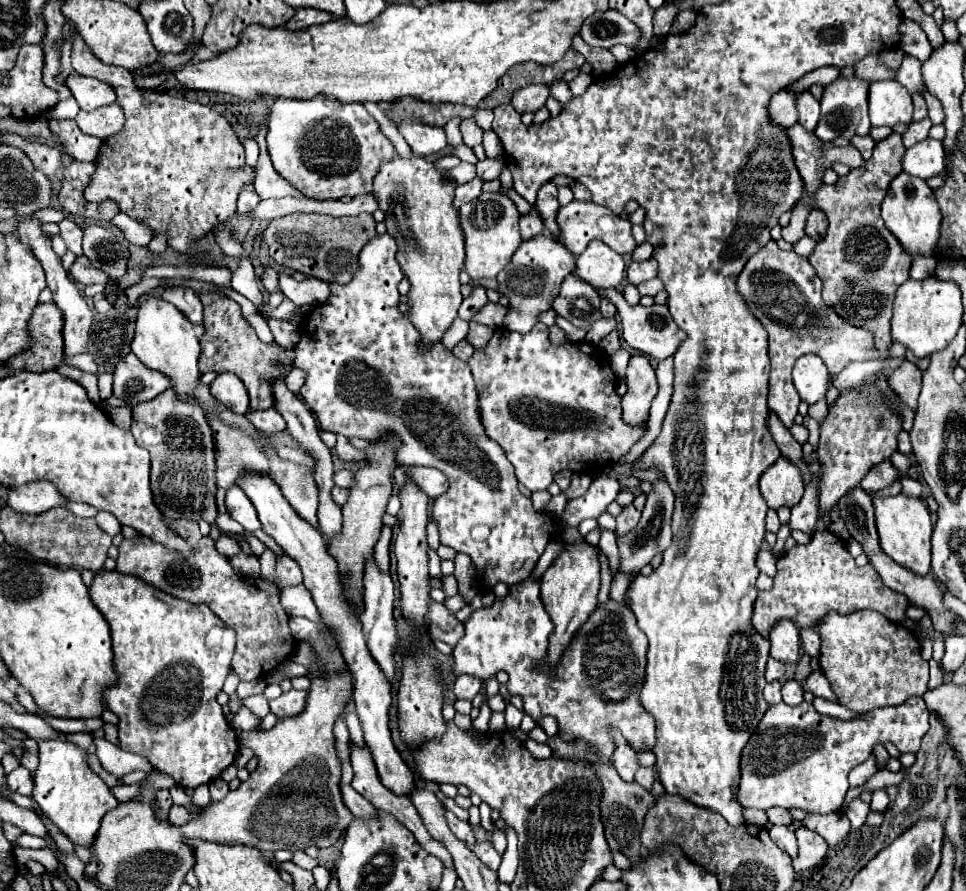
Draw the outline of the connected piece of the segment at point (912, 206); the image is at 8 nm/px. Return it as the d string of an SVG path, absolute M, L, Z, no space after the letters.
M901 172L899 176L895 176L895 180L891 180L887 196L883 200L881 216L885 220L885 226L899 238L899 242L911 256L915 256L915 254L931 256L931 252L935 250L935 244L939 240L941 212L939 212L939 204L935 200L935 196L933 196L933 190L925 184L925 180L915 178L907 172Z

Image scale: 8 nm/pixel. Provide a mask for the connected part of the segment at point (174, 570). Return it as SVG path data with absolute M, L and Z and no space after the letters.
M175 520L171 522L171 528L189 542L195 554L183 556L163 544L153 542L147 536L137 534L135 538L121 542L117 572L137 576L181 600L207 604L227 626L235 628L237 646L231 660L231 670L239 680L257 680L275 670L291 656L295 648L295 640L289 630L289 616L279 602L279 594L283 586L297 586L303 582L299 564L289 556L279 556L275 582L263 578L245 578L233 572L231 562L215 550L215 542L211 538L201 536L197 522Z

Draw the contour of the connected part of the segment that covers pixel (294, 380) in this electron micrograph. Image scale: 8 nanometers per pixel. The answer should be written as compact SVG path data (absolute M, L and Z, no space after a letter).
M293 368L293 370L287 374L287 378L285 378L285 384L287 384L287 388L289 388L293 394L299 394L301 386L305 384L305 378L307 378L307 374L305 374L303 370L299 370L299 368Z

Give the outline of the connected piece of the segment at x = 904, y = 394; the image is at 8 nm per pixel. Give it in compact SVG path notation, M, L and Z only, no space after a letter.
M905 360L897 370L889 372L887 382L905 406L909 406L911 410L917 408L917 398L921 392L921 370L913 362Z

